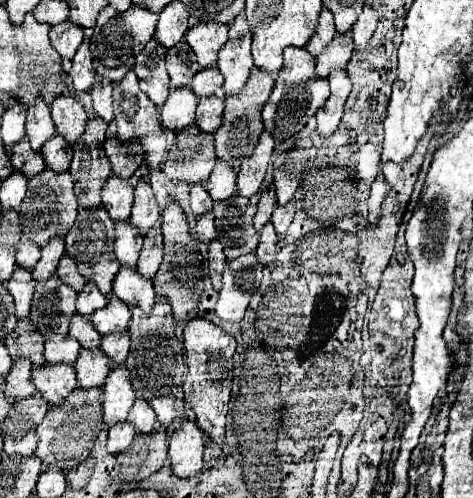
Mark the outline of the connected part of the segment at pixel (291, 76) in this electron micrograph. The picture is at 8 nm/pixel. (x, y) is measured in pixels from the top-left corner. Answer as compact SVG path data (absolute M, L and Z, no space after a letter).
M298 47L284 49L284 69L278 73L272 95L262 109L264 129L274 137L276 153L282 153L286 149L296 149L296 147L288 147L292 143L296 145L296 139L288 139L288 135L292 135L292 137L298 135L298 131L304 129L308 119L316 115L318 107L322 107L330 95L328 83L320 81L320 77L316 77L314 65L316 65L316 59L306 49L298 49Z

